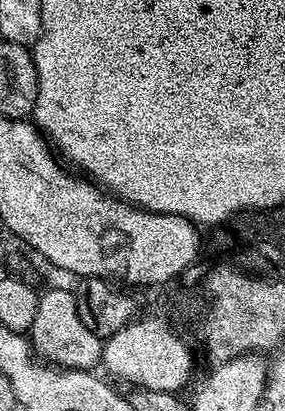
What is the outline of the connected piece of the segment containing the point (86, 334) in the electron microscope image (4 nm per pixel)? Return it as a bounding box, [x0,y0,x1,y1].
[27,288,103,371]

